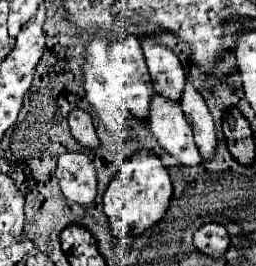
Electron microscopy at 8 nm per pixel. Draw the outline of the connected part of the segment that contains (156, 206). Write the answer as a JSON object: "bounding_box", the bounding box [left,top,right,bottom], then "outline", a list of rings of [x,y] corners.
{"bounding_box":[103,149,173,237],"outline":[[[139,149],[137,153],[127,157],[121,165],[121,171],[113,175],[103,195],[103,211],[111,223],[113,233],[117,237],[143,233],[147,227],[151,227],[165,215],[171,193],[173,193],[171,177],[161,157],[147,149]]]}

